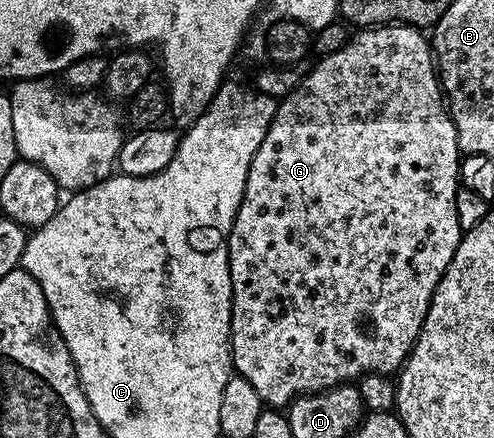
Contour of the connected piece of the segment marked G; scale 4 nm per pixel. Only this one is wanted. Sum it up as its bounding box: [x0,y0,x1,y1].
[230,25,464,409]

